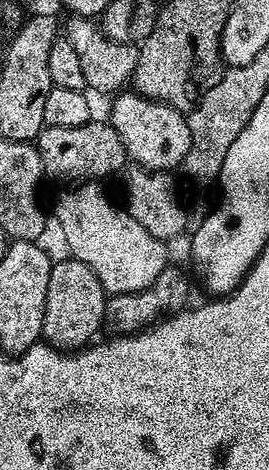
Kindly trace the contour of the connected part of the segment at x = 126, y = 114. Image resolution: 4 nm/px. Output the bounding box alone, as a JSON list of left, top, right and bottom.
[109,91,191,171]

